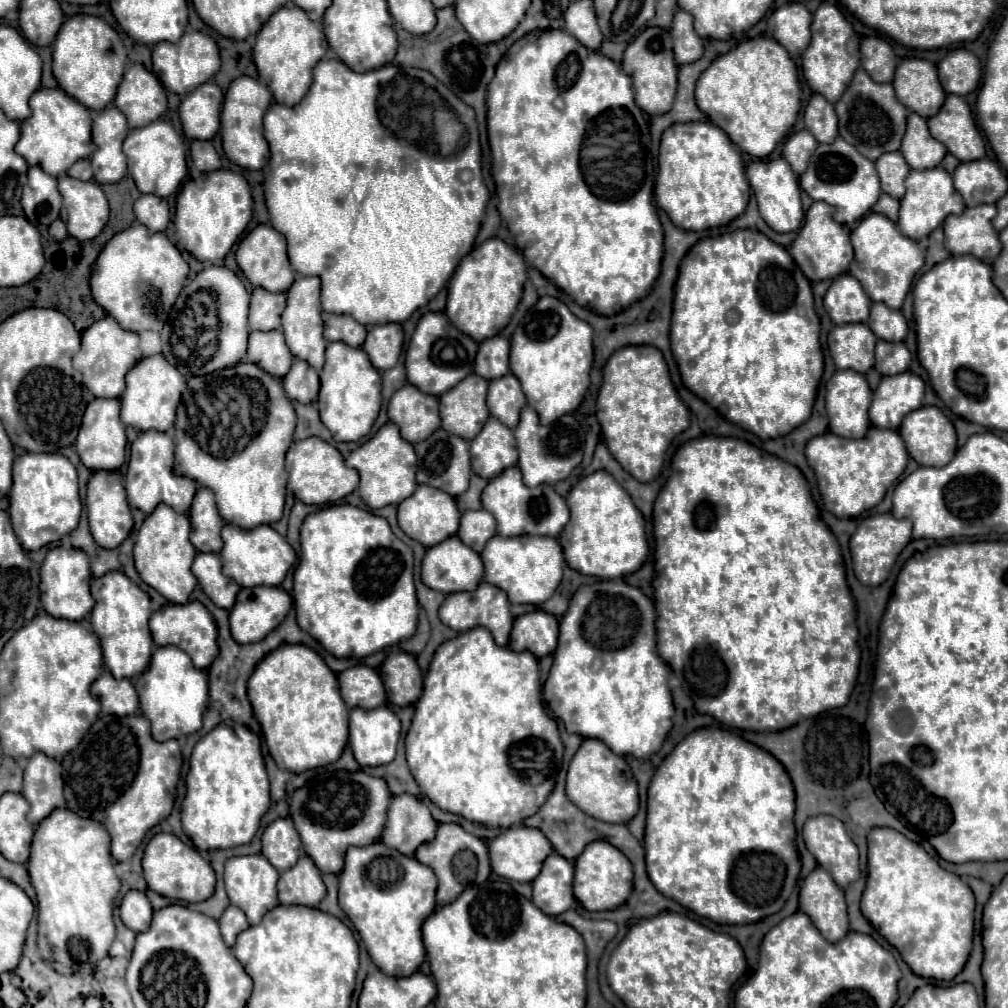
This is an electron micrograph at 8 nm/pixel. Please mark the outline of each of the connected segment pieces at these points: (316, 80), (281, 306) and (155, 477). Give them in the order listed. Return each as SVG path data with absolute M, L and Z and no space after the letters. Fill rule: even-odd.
M323 58L313 70L311 90L301 100L301 104L293 108L273 104L263 118L263 132L271 146L271 154L277 154L277 158L285 162L285 166L277 166L277 170L273 170L273 162L269 162L269 174L265 178L265 204L269 210L270 223L287 238L289 262L293 270L299 274L317 274L321 278L321 306L325 312L353 316L365 326L405 322L417 308L425 306L439 294L439 290L453 276L461 258L471 252L489 200L487 186L481 180L481 146L477 120L473 108L461 102L431 72L387 64L379 70L357 74L337 58Z
M255 288L251 294L249 328L251 330L277 330L281 328L281 314L285 310L285 294Z
M149 430L137 436L137 440L131 444L131 456L129 456L129 466L125 474L125 490L127 490L131 508L139 508L145 514L151 514L163 502L173 510L177 510L179 514L189 512L197 486L195 486L195 480L175 474L173 460L175 460L175 442L171 434Z

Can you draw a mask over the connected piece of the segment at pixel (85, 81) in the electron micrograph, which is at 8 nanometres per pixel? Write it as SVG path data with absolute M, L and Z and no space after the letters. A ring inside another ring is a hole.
M77 14L65 20L53 42L53 74L59 86L85 108L107 108L117 92L127 64L127 52L119 34L101 18Z

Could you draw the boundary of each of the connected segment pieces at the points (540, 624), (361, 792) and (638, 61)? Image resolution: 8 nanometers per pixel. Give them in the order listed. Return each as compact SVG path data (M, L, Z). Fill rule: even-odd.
M535 610L515 618L509 648L515 652L529 650L537 658L543 658L555 652L557 636L559 636L557 618L545 610Z
M329 772L309 780L291 798L291 818L303 842L303 850L313 858L321 874L339 874L349 846L369 846L381 838L385 828L391 792L383 778L365 772Z
M647 28L643 30L625 50L623 54L623 70L631 76L637 106L643 112L655 116L665 114L673 106L673 98L677 92L677 64L673 58L673 42L667 30L663 28Z

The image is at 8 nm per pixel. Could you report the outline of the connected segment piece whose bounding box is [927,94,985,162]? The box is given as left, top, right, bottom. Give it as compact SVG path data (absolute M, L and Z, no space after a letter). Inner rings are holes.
M949 94L945 106L927 120L933 138L947 146L947 150L961 162L971 162L985 156L985 142L975 126L971 108L965 110L961 96Z

